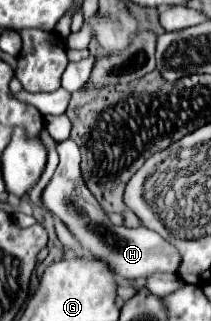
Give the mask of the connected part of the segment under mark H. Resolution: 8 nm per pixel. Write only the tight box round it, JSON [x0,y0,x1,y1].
[42,139,180,281]

